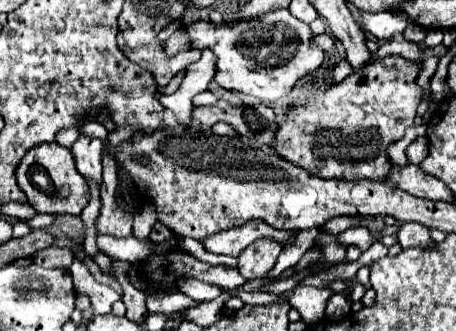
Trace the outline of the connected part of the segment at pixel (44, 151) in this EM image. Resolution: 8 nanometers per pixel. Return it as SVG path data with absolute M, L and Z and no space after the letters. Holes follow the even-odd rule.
M42 143L24 155L20 167L16 169L18 187L24 191L28 203L36 209L36 213L58 213L58 215L80 215L82 209L90 201L90 191L84 177L76 171L72 151L58 143ZM68 185L70 193L62 199L60 187Z

